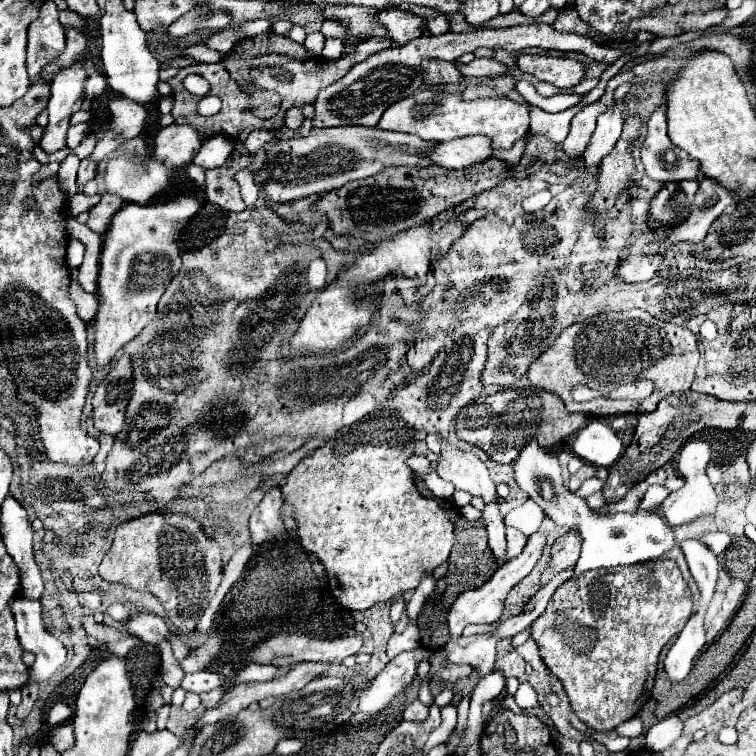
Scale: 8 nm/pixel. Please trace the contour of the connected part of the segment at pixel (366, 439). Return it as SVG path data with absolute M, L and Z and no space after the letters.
M371 414L359 422L355 422L353 426L345 428L338 432L335 438L327 440L327 444L323 444L321 448L317 448L315 452L311 452L309 456L305 456L289 474L287 482L281 486L283 492L283 500L285 504L291 504L295 510L295 520L299 524L299 538L301 538L301 546L315 554L321 564L325 566L327 578L329 578L329 588L337 600L339 606L347 608L347 610L365 610L369 606L373 606L375 602L385 602L385 600L393 600L399 598L403 592L417 588L421 576L425 572L433 572L439 564L443 564L453 548L453 524L449 522L449 518L445 516L443 508L433 500L433 498L425 498L421 496L421 492L417 490L417 484L413 480L413 470L409 468L407 460L415 454L415 430L411 426L407 426L407 422L403 422L397 416L383 416L383 414Z

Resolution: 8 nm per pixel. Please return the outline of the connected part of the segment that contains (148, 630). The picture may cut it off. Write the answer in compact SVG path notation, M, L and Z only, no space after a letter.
M141 612L133 618L129 618L129 622L125 626L127 626L129 634L133 634L153 646L159 646L161 642L169 642L173 636L167 628L167 622L161 616L155 616L151 612Z

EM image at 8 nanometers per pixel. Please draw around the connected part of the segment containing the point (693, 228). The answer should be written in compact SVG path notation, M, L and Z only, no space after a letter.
M703 178L699 190L701 192L695 196L691 214L685 222L681 222L669 232L665 244L701 242L707 236L713 220L721 216L727 206L737 204L737 190L725 190L719 182L713 182L713 178Z

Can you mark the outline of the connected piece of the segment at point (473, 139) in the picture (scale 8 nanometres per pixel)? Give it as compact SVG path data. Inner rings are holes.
M463 136L441 142L425 154L433 164L443 168L465 168L491 158L491 142L485 136Z

